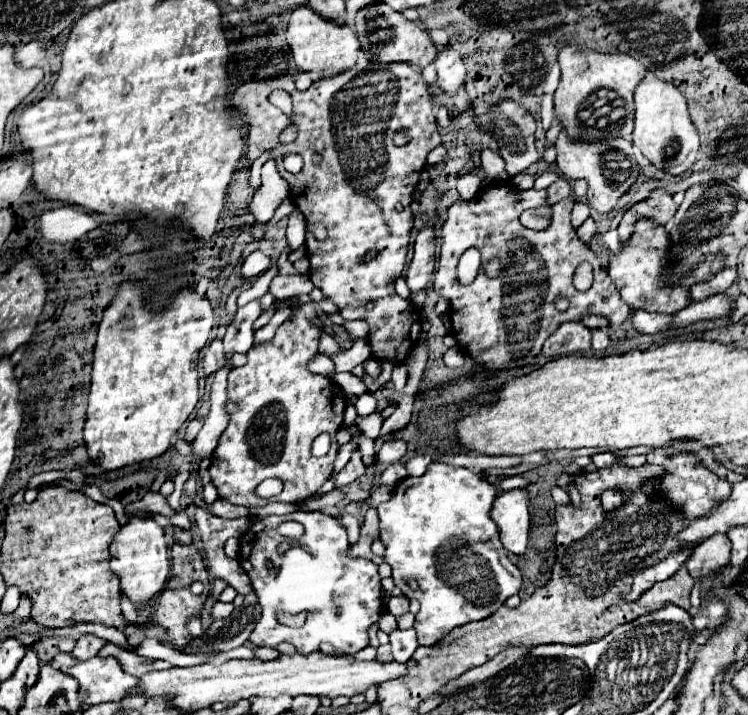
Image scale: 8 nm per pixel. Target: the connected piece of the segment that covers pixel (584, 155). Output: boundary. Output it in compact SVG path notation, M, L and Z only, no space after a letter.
M561 131L555 149L557 149L557 167L567 179L587 179L589 183L587 199L599 213L609 213L617 205L617 199L635 183L641 171L633 155L633 145L627 139L599 139L599 143L571 143L571 139L567 139L567 131Z

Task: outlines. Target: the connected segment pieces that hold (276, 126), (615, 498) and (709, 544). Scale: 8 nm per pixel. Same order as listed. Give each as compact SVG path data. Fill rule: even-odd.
M399 63L399 77L383 79L381 73L375 73L377 83L363 85L363 73L357 77L331 77L331 79L317 79L309 89L299 91L295 89L293 81L285 79L265 79L265 81L249 81L237 87L237 91L231 97L231 105L239 109L245 115L245 121L249 125L247 133L247 159L253 163L265 149L277 149L279 153L273 153L273 159L279 163L279 173L285 181L291 185L291 199L295 201L295 207L305 215L307 219L307 257L311 261L309 279L315 287L323 291L325 297L329 297L339 309L343 319L365 319L369 323L369 345L373 351L373 357L391 361L391 363L403 363L411 347L419 341L421 333L421 315L417 313L415 305L409 299L401 299L395 293L395 279L403 275L405 269L405 257L407 257L407 245L409 245L409 233L413 229L413 215L407 209L413 201L415 187L423 175L423 167L427 165L427 153L441 145L441 135L435 123L433 115L433 95L431 87L423 81L421 71L409 63ZM275 89L285 89L293 97L293 125L297 127L297 139L293 143L283 145L279 141L279 135L289 125L289 117L273 107L267 97ZM397 133L403 133L409 143L407 145L395 145L393 137ZM293 151L301 153L305 165L299 173L285 171L283 153ZM321 153L323 161L321 165L311 163L311 155ZM401 203L405 209L397 211L395 205ZM317 223L323 223L327 229L327 239L319 241L313 235L313 227ZM367 251L377 251L377 255L361 265L359 259ZM377 301L377 307L373 311L367 311L365 303Z
M605 491L603 495L601 495L601 503L603 503L603 509L605 511L611 511L611 509L615 509L615 507L619 507L619 503L623 503L623 497L621 497L621 493L619 491Z
M711 535L699 547L695 547L691 561L687 561L687 569L693 579L703 579L711 573L717 573L721 567L729 563L731 541L727 535Z

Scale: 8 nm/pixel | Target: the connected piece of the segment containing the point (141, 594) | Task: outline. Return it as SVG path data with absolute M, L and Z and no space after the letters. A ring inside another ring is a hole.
M133 515L115 535L115 543L109 547L111 553L111 571L119 575L121 591L133 603L147 603L157 591L165 587L169 579L169 547L163 537L163 529L155 523L151 515L139 517Z

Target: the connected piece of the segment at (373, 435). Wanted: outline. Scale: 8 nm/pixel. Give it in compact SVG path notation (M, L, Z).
M374 412L365 417L358 415L355 424L368 438L375 440L380 435L383 421L381 413Z

